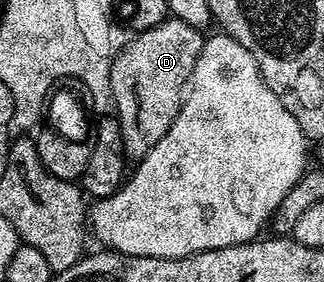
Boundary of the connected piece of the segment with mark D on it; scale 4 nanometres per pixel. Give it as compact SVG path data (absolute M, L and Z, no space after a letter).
M167 16L159 25L153 25L151 29L143 29L135 32L127 40L127 43L116 55L116 59L110 68L110 92L109 100L114 100L113 112L120 123L120 135L124 139L124 151L131 162L141 161L144 155L164 135L168 135L168 127L176 119L176 115L182 106L184 90L189 86L192 67L196 67L196 59L202 50L203 34L196 27L184 23L180 19Z

